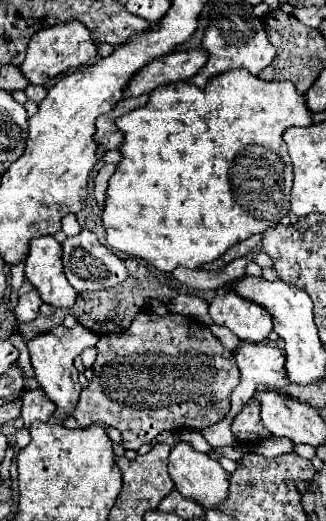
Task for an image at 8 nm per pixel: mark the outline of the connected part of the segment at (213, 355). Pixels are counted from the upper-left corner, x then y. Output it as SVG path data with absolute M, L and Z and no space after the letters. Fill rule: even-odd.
M145 310L137 314L127 332L99 338L93 378L89 386L83 388L73 410L73 418L79 424L103 422L107 426L113 426L121 432L125 450L137 450L141 448L141 444L151 442L161 432L171 432L177 428L203 430L215 424L229 410L229 394L219 394L213 408L209 408L207 402L213 400L213 392L233 392L237 384L239 370L233 362L231 352L203 324L181 314L157 316L155 312Z

